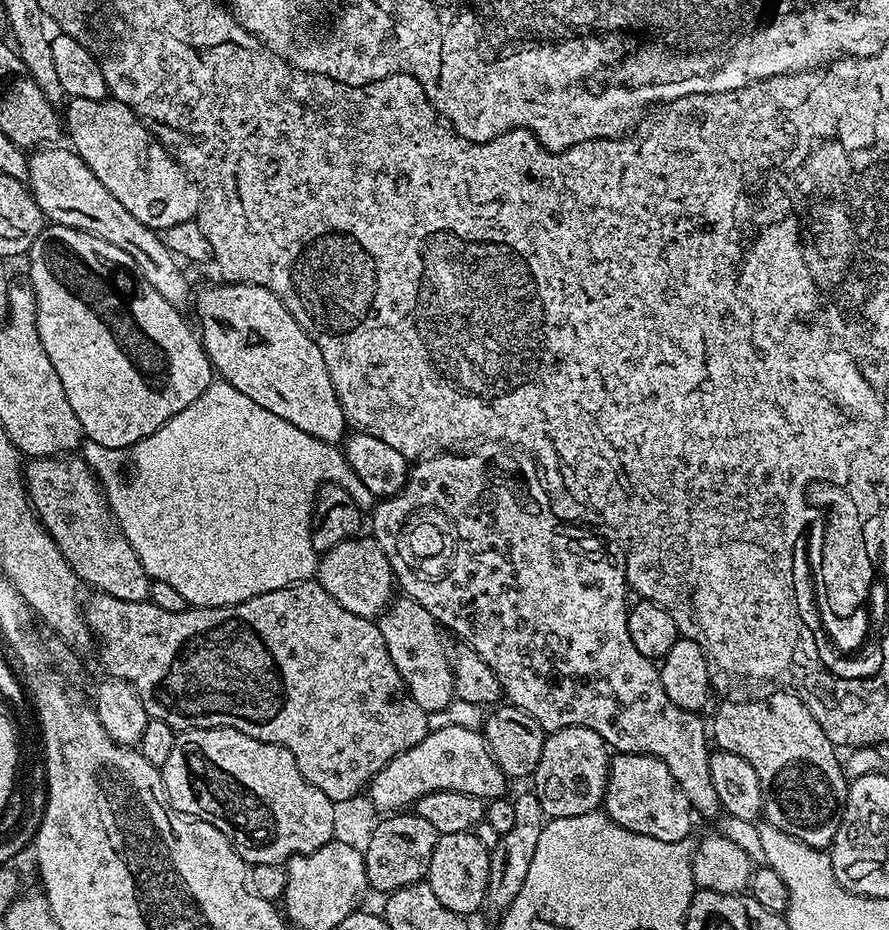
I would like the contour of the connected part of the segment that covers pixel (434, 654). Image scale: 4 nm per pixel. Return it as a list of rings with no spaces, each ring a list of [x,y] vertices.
[[[406,595],[393,599],[378,617],[380,633],[390,650],[390,662],[408,687],[410,698],[426,713],[442,710],[454,699],[455,678],[452,676],[450,652],[444,649],[442,629],[436,619],[417,600]]]

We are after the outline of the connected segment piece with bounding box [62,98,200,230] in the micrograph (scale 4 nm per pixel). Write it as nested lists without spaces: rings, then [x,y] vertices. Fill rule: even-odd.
[[[90,98],[69,99],[68,109],[63,109],[62,120],[66,125],[66,136],[69,136],[71,147],[90,166],[94,178],[138,218],[147,228],[165,230],[177,226],[180,222],[196,219],[200,208],[200,188],[192,181],[188,171],[176,161],[162,145],[154,142],[144,123],[140,121],[122,102],[111,98],[91,100]]]

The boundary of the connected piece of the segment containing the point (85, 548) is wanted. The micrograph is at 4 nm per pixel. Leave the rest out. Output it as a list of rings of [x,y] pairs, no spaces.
[[[68,454],[63,458],[41,456],[29,459],[23,465],[22,471],[24,491],[28,494],[32,511],[39,518],[40,525],[55,538],[58,550],[62,550],[66,562],[74,570],[76,579],[87,587],[89,584],[89,589],[105,592],[114,598],[122,598],[130,602],[147,600],[150,577],[145,572],[138,554],[134,554],[134,546],[130,546],[128,539],[114,527],[114,517],[109,509],[104,490],[84,459],[76,454]]]

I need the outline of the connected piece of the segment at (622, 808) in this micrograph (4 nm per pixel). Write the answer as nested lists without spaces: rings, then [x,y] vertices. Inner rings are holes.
[[[621,752],[611,757],[608,781],[602,805],[604,815],[618,826],[634,834],[646,834],[658,838],[658,842],[683,844],[692,832],[694,813],[682,786],[674,782],[674,774],[657,756],[644,756],[633,752]]]

